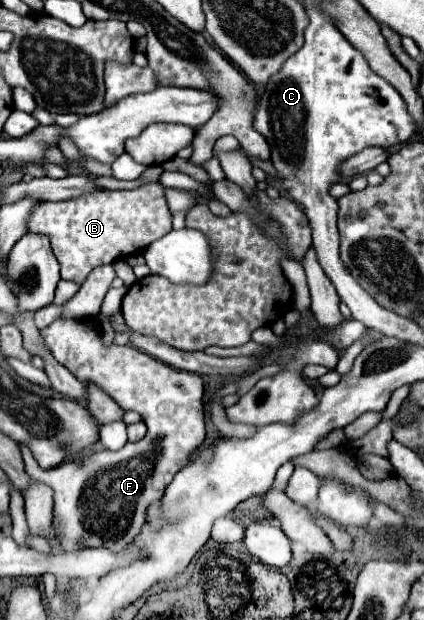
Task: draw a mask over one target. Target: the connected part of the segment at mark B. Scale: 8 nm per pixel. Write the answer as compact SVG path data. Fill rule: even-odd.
M159 182L139 186L135 190L93 190L77 198L61 202L39 202L33 206L33 212L27 222L27 232L45 234L51 240L55 258L61 264L61 278L81 284L87 274L101 264L111 264L119 258L127 258L145 250L153 240L165 236L171 230L171 212L165 202L165 188Z

